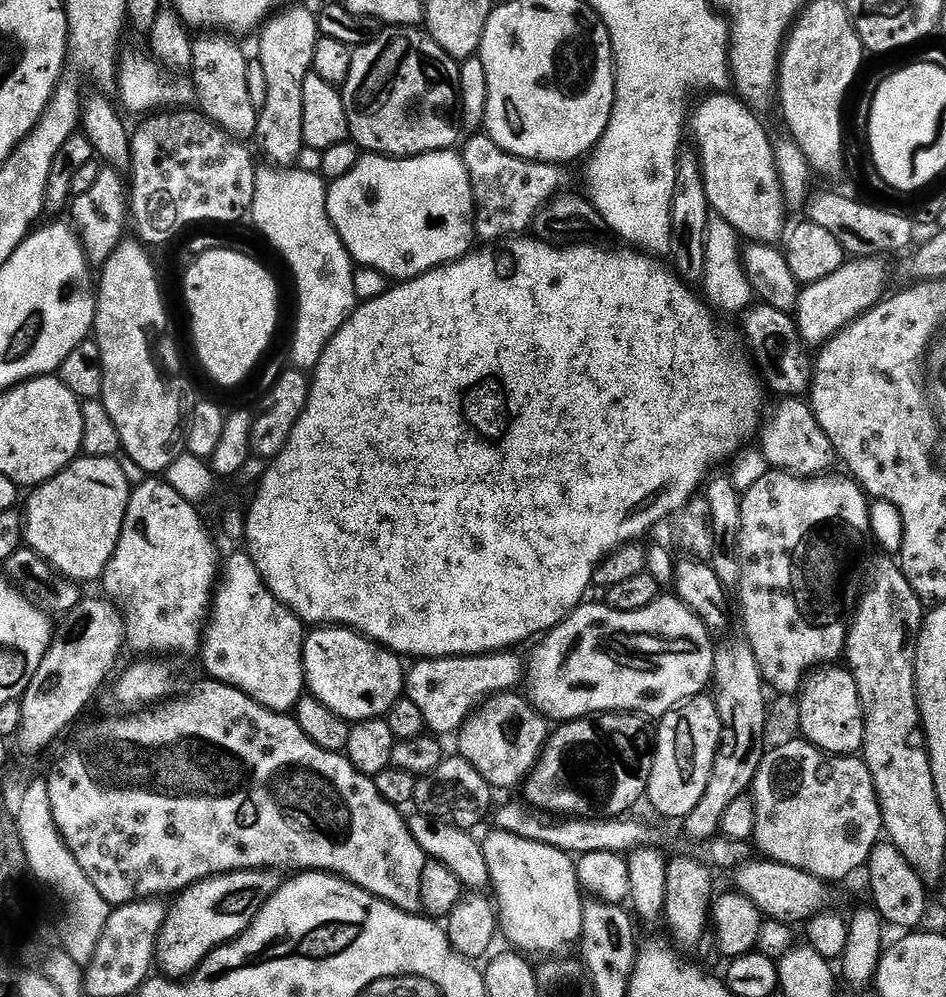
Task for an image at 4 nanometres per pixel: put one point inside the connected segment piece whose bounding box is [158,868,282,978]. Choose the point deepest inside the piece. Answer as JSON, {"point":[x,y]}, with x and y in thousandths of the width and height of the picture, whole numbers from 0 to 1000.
{"point":[226,914]}

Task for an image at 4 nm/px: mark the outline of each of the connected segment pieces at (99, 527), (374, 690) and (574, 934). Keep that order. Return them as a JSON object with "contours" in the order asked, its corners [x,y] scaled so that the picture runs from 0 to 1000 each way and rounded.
{"contours":[[[[86,456],[71,465],[60,477],[43,485],[41,489],[33,490],[31,497],[34,498],[30,502],[30,511],[24,511],[23,514],[24,541],[29,549],[35,550],[68,581],[77,584],[105,583],[125,548],[136,496],[137,480],[130,473],[126,460],[116,457]]],[[[338,628],[325,635],[321,643],[321,680],[329,697],[335,698],[363,722],[395,722],[409,719],[416,704],[429,694],[429,670],[420,655],[367,628]]],[[[521,834],[516,840],[511,840],[510,850],[516,870],[518,891],[524,894],[522,903],[526,908],[527,934],[542,947],[538,948],[551,956],[595,956],[592,955],[595,951],[603,950],[605,946],[608,948],[616,937],[616,917],[619,903],[618,900],[613,900],[615,888],[612,879],[609,878],[609,863],[600,855],[588,851],[586,848],[560,844],[535,834]]]]}

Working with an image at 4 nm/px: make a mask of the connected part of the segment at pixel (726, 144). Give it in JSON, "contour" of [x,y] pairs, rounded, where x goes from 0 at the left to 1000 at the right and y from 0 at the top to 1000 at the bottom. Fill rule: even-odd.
{"contour":[[[748,94],[744,101],[736,108],[736,113],[730,113],[729,116],[729,132],[736,135],[736,144],[740,147],[738,150],[738,157],[740,161],[740,169],[744,176],[744,185],[746,199],[748,200],[748,208],[760,220],[766,221],[768,225],[774,228],[778,234],[783,238],[790,239],[797,243],[820,243],[830,236],[831,228],[829,229],[829,209],[831,209],[831,202],[829,197],[829,192],[826,189],[825,174],[820,170],[820,149],[818,147],[818,140],[812,137],[812,132],[810,129],[803,125],[803,120],[785,104],[782,100],[777,100],[774,96],[765,96],[770,94]]]}

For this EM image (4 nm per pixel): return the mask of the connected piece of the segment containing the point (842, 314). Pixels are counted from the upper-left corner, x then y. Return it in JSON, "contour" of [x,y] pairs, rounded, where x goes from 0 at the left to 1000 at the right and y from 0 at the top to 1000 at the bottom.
{"contour":[[[924,259],[895,262],[882,275],[847,290],[845,303],[839,310],[839,320],[851,344],[870,346],[872,341],[884,336],[899,322],[905,321],[910,314],[916,313],[933,300],[934,271],[926,262]]]}

